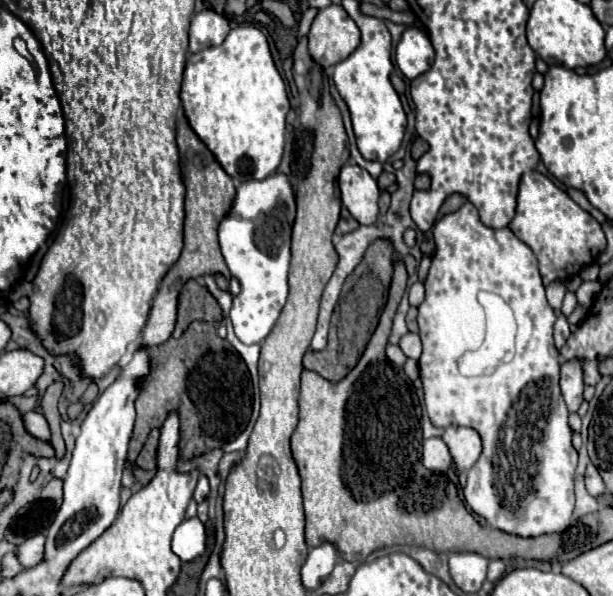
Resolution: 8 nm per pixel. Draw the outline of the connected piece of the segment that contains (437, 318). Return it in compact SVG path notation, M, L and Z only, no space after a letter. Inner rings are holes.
M465 202L457 212L451 212L447 216L443 216L435 226L433 226L433 234L435 234L435 244L437 244L437 250L435 250L435 256L433 256L433 264L431 264L431 270L429 270L429 276L425 280L425 302L419 306L419 336L421 336L421 342L423 342L423 356L419 360L421 364L421 382L423 382L423 390L425 390L425 404L427 404L427 412L429 412L429 418L435 426L439 428L447 428L447 426L469 426L469 428L475 428L481 438L483 438L483 452L477 460L477 464L467 472L467 484L463 488L463 494L465 494L465 502L467 506L477 512L479 516L483 516L489 526L493 528L499 528L503 532L509 532L509 534L517 534L517 536L541 536L541 534L551 534L551 532L563 532L569 524L571 524L571 514L573 514L573 504L575 504L575 494L573 494L573 474L575 474L575 466L577 466L577 452L571 444L571 430L569 430L569 424L567 424L567 406L563 404L563 398L561 398L561 392L559 392L559 352L555 348L555 342L553 342L553 322L555 322L555 312L553 308L547 304L547 298L545 298L545 288L543 288L543 282L541 282L541 276L539 276L539 270L537 270L537 258L535 254L531 252L531 248L527 244L523 244L509 228L489 228L485 226L481 220L479 220L479 212L477 208L471 204L471 202ZM485 290L485 292L493 292L497 296L501 296L509 308L513 310L513 316L515 316L515 324L517 324L517 330L515 330L515 356L511 356L511 360L507 360L507 364L499 364L499 368L495 368L495 372L483 372L483 376L471 376L471 372L467 372L467 368L463 368L463 352L467 352L467 336L471 336L471 316L477 316L481 314L481 304L477 300L477 294ZM527 396L527 414L519 414L519 412L513 412L515 406L521 406L521 398Z

